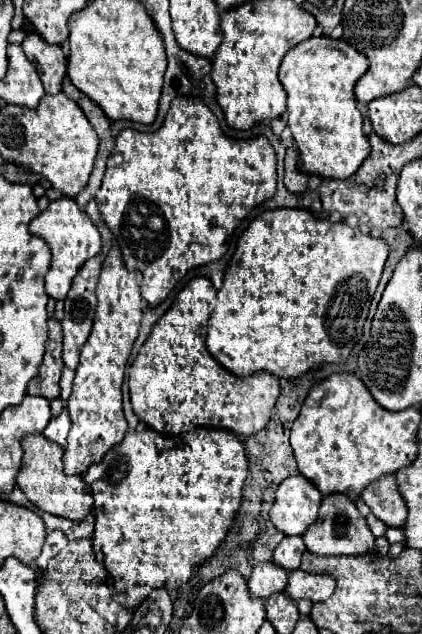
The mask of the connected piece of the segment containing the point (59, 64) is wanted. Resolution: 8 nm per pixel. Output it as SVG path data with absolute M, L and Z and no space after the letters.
M29 34L23 40L23 50L25 56L33 62L37 68L41 82L45 86L47 94L57 94L61 92L61 82L65 78L65 54L61 46L57 44L47 44L39 34Z

